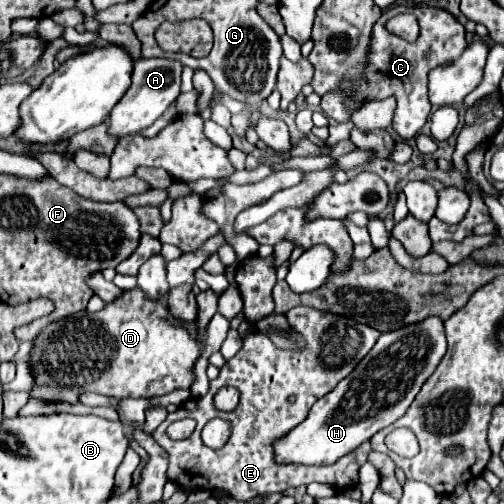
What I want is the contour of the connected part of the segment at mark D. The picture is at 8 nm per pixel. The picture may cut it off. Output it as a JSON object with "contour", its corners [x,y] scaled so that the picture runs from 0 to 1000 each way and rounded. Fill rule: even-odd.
{"contour":[[[266,571],[187,623],[167,615],[103,635],[79,655],[60,694],[60,730],[71,758],[60,790],[151,802],[171,778],[226,790],[298,790],[349,770],[377,770],[381,726],[401,687],[389,683],[385,639],[357,643],[333,623],[329,607],[294,603],[278,571]]]}

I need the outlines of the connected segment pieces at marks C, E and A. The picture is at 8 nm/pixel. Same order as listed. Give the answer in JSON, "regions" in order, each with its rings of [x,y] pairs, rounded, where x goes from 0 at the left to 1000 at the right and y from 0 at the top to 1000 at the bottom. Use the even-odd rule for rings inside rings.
{"regions":[[[[782,8],[758,24],[758,32],[746,40],[734,71],[734,91],[730,91],[730,115],[718,135],[718,155],[702,159],[702,175],[694,183],[671,183],[659,179],[639,190],[635,214],[639,222],[667,238],[667,242],[690,242],[706,218],[714,218],[726,202],[738,198],[762,198],[766,190],[786,190],[790,206],[782,218],[778,234],[778,254],[798,278],[813,278],[829,270],[833,254],[845,246],[853,230],[853,202],[849,202],[849,147],[853,139],[897,127],[913,107],[925,99],[925,63],[921,52],[881,16],[865,12],[802,12],[802,8]],[[798,24],[817,24],[829,36],[833,48],[833,71],[825,83],[806,83],[774,63],[766,63],[762,44],[786,28]]],[[[587,607],[579,615],[567,619],[567,635],[575,643],[575,651],[583,651],[591,663],[599,663],[603,671],[603,690],[583,698],[583,694],[560,694],[552,690],[528,663],[504,655],[500,663],[480,671],[480,690],[472,694],[472,702],[464,710],[456,710],[440,730],[429,754],[417,754],[417,774],[409,786],[401,790],[377,790],[369,794],[361,806],[353,806],[349,817],[337,817],[329,825],[329,833],[306,853],[302,869],[329,893],[333,901],[333,952],[345,956],[353,968],[361,972],[444,972],[456,976],[464,992],[500,992],[508,984],[528,984],[540,976],[560,976],[575,964],[607,964],[615,956],[639,956],[639,960],[655,960],[663,968],[690,968],[702,964],[710,956],[710,925],[702,917],[702,901],[690,901],[683,913],[671,913],[659,925],[552,925],[540,913],[540,877],[556,865],[563,865],[563,857],[575,857],[579,845],[595,841],[603,833],[603,825],[611,821],[611,813],[619,810],[619,802],[647,786],[651,778],[659,778],[659,770],[667,770],[667,762],[687,750],[706,726],[710,718],[738,694],[738,687],[750,675],[750,659],[742,651],[730,651],[726,643],[706,643],[702,635],[683,639],[683,627],[667,627],[667,623],[651,623],[651,619],[635,619],[627,611],[615,607]],[[440,766],[468,766],[480,778],[480,794],[472,802],[468,813],[460,817],[437,817],[425,810],[421,790],[425,782],[440,770]],[[587,782],[587,798],[575,802],[571,786]],[[361,829],[385,829],[389,853],[381,857],[377,869],[369,873],[337,873],[329,861],[329,849]],[[421,829],[440,829],[448,837],[456,837],[456,869],[448,877],[448,885],[421,893],[413,889],[401,869],[397,869],[397,837],[417,837]]],[[[282,115],[266,127],[262,139],[262,167],[242,190],[242,198],[222,214],[214,234],[214,266],[226,274],[246,274],[258,266],[274,266],[302,250],[325,218],[353,194],[357,187],[357,147],[361,127],[341,123],[333,115]]]]}

